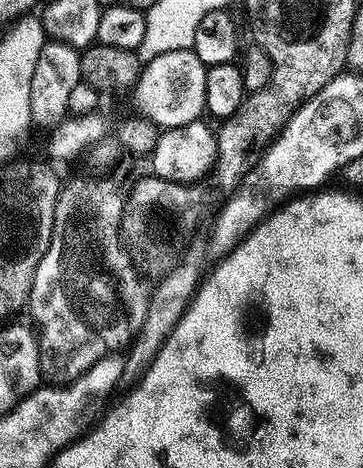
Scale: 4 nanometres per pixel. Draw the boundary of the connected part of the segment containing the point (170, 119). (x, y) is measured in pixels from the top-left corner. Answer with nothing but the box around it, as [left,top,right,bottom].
[134,49,203,130]

